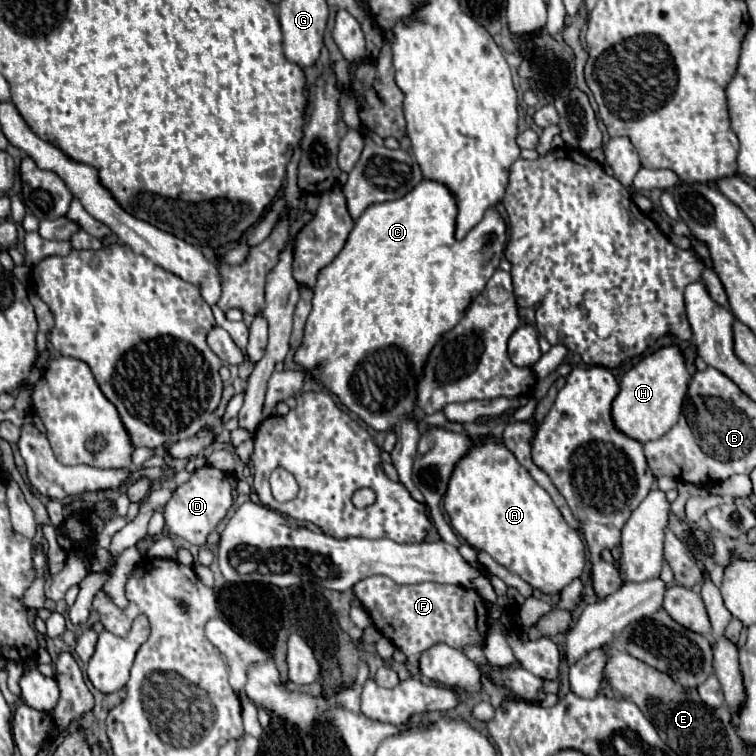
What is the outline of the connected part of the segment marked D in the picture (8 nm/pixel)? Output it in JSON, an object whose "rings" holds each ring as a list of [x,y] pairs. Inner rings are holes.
{"rings":[[[204,465],[202,469],[196,469],[192,473],[192,479],[184,485],[180,485],[174,493],[174,497],[164,507],[164,519],[168,525],[168,531],[172,535],[178,535],[186,539],[188,543],[206,543],[208,533],[224,519],[226,511],[232,507],[232,485],[226,473],[222,473],[216,467]]]}

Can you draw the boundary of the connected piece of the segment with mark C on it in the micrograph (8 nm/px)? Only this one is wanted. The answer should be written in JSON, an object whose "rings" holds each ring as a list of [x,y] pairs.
{"rings":[[[428,179],[398,201],[370,205],[354,223],[344,249],[330,265],[320,269],[312,289],[312,311],[304,327],[304,337],[294,353],[294,363],[306,369],[312,379],[322,383],[366,425],[376,431],[396,431],[398,443],[392,451],[392,463],[402,485],[422,505],[426,505],[426,499],[412,483],[412,461],[420,439],[416,421],[412,421],[416,383],[418,377],[422,377],[430,349],[464,317],[470,301],[484,289],[486,281],[496,271],[506,245],[506,225],[496,209],[490,209],[482,223],[462,241],[454,239],[456,213],[454,195],[444,185]]]}

